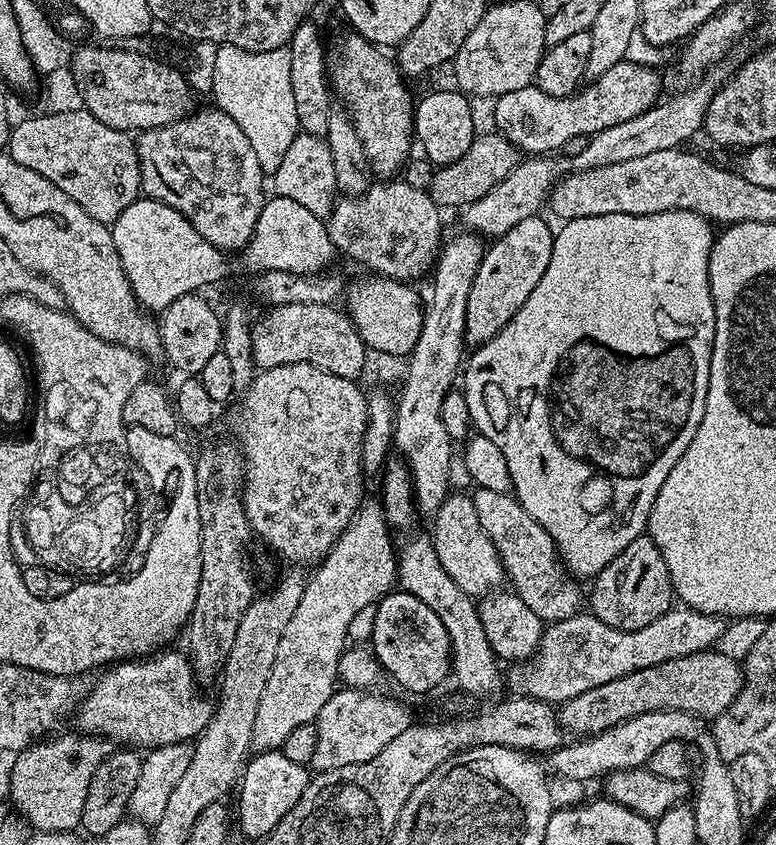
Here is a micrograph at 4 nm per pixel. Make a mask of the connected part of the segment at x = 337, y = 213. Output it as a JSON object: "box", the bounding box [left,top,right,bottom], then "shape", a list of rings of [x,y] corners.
{"box":[326,178,442,282],"shape":[[[388,178],[376,183],[361,196],[336,200],[326,219],[332,245],[341,257],[357,260],[369,273],[387,276],[390,280],[416,282],[412,280],[435,265],[442,249],[442,209],[427,192],[414,190],[403,179]]]}

